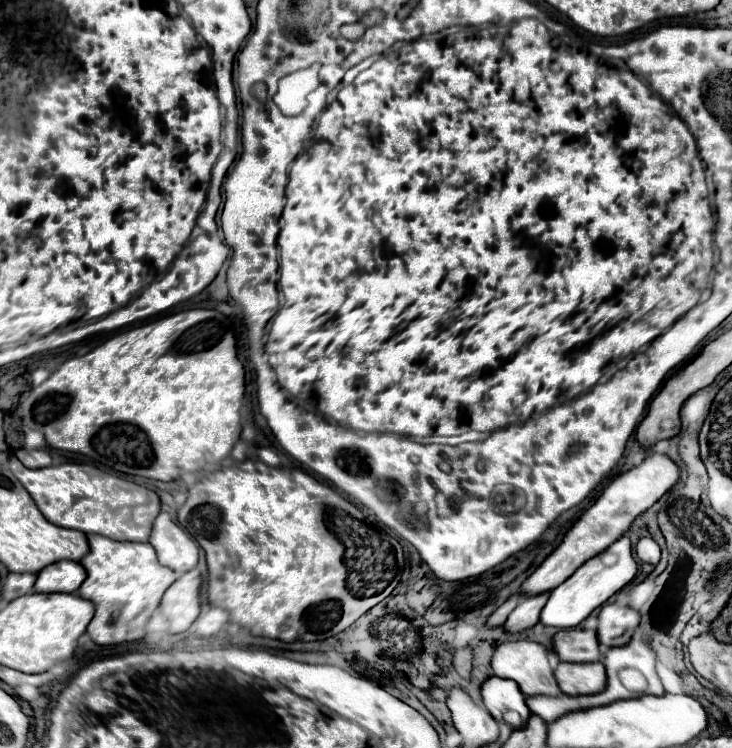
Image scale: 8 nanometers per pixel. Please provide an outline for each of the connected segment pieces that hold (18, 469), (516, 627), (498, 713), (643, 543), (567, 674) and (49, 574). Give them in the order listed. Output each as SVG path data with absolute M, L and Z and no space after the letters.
M13 454L9 470L31 494L43 516L55 526L81 530L85 534L101 534L111 540L147 542L153 520L159 514L159 496L135 482L111 476L89 464L59 464L39 470L25 468Z
M543 592L543 594L535 594L535 596L529 596L525 602L521 602L513 612L511 616L507 618L505 622L505 628L507 632L521 632L525 628L531 628L539 622L539 616L541 616L541 610L543 606L547 604L551 592Z
M493 676L483 684L481 692L485 708L497 722L504 722L515 730L523 727L531 716L531 710L525 704L525 694L513 680Z
M641 538L641 540L637 542L635 552L637 552L639 562L647 562L647 564L653 564L653 566L655 566L655 564L659 562L659 558L661 558L659 546L657 546L657 542L655 542L653 538Z
M559 662L555 668L555 678L561 692L569 696L579 694L597 694L607 684L605 666L601 662L581 664L581 662Z
M63 560L43 568L37 574L35 592L75 592L87 578L87 572L79 562Z

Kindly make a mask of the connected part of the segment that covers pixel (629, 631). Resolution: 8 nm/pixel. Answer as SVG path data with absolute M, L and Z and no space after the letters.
M619 604L603 606L597 626L601 646L613 648L627 644L639 622L641 622L641 614L629 606L619 606Z

